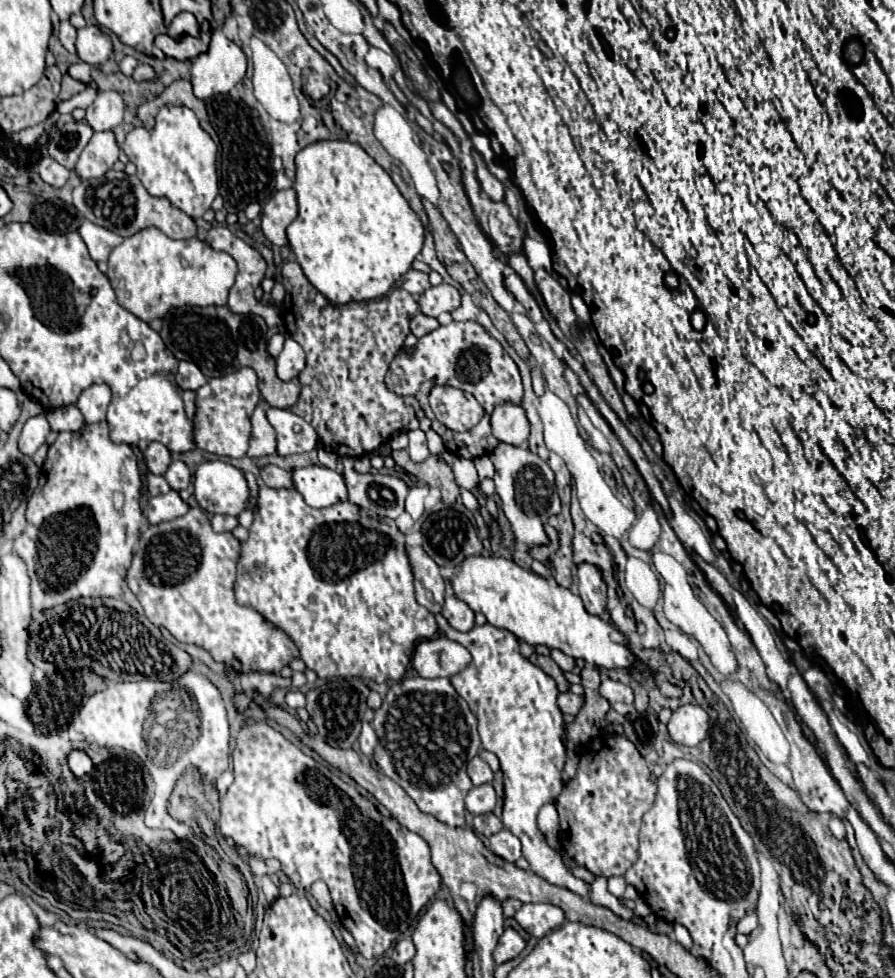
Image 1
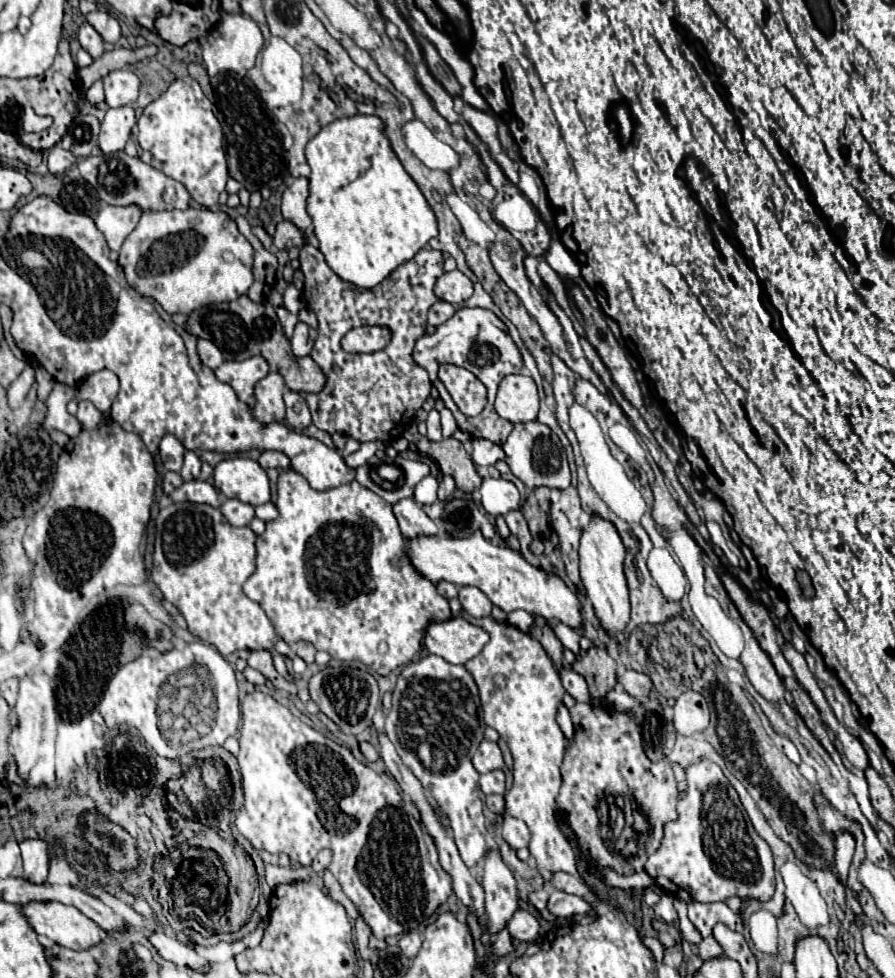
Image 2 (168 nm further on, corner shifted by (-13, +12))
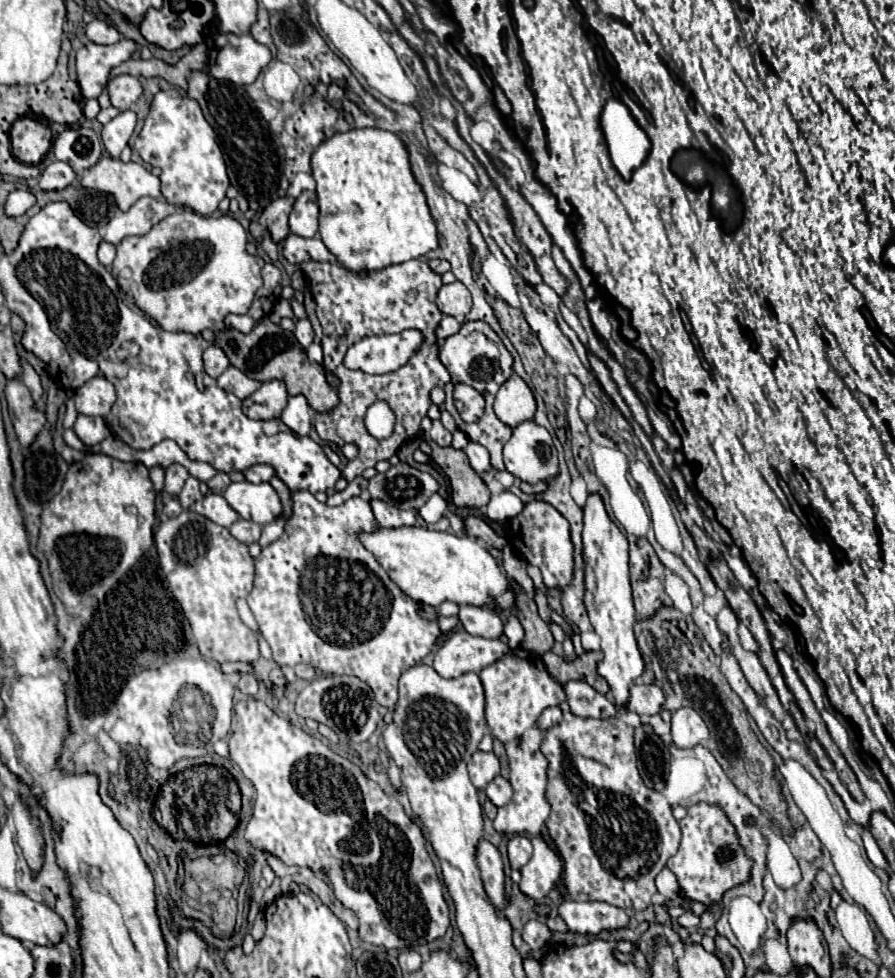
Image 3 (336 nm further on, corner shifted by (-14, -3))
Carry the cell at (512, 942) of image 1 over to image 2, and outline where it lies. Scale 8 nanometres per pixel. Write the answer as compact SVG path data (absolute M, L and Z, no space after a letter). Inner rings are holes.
M517 909L517 913L509 921L509 933L517 941L533 941L539 933L539 921L529 911Z

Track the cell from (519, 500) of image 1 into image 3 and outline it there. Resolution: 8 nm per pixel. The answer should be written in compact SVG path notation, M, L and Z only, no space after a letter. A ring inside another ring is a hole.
M522 422L518 428L514 428L512 438L504 446L504 464L506 470L512 472L518 480L528 482L528 484L538 484L538 482L550 482L560 474L558 470L558 454L552 442L552 436L548 430L534 422Z

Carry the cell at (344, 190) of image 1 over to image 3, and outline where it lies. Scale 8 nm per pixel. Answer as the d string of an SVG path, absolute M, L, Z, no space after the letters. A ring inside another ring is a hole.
M380 128L334 134L314 150L312 176L318 182L318 234L346 270L364 276L438 248L426 196L410 172L406 146L396 134Z

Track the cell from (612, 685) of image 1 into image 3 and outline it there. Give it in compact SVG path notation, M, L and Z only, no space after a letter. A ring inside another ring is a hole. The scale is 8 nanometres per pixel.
M632 684L626 708L636 714L658 714L664 704L664 694L656 684Z

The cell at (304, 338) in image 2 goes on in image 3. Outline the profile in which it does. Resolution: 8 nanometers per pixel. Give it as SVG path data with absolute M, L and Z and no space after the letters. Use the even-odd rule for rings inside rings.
M298 320L296 330L294 330L294 336L296 336L296 340L300 342L300 346L302 346L304 350L308 350L308 346L310 346L312 340L314 340L314 330L312 330L310 322L308 322L308 320Z

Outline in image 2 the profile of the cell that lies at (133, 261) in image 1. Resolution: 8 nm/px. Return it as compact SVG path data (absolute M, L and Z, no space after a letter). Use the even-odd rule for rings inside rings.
M195 209L185 211L143 211L139 225L129 233L121 251L119 265L125 271L127 283L141 295L153 297L169 315L193 313L205 305L235 301L245 295L253 283L253 247L239 233L235 221L223 211Z

